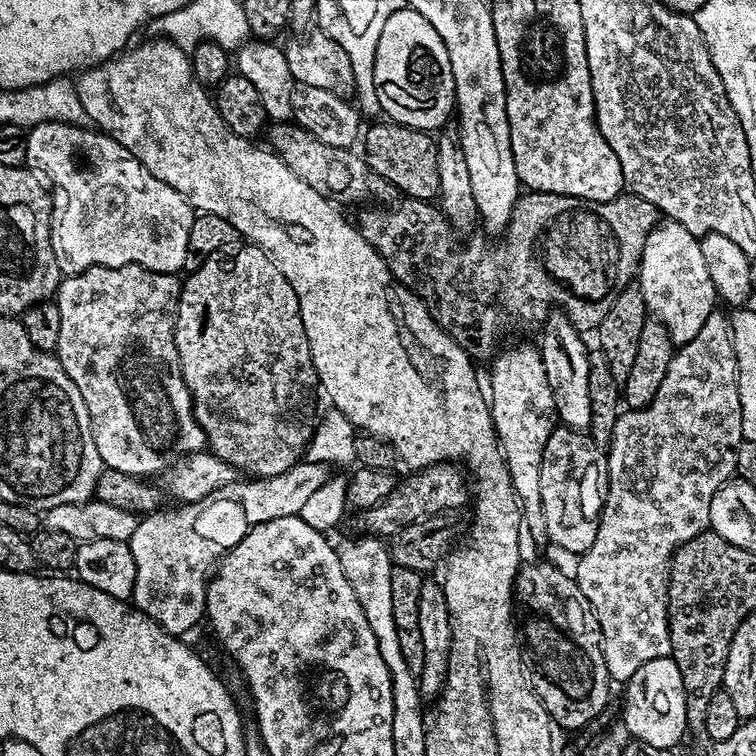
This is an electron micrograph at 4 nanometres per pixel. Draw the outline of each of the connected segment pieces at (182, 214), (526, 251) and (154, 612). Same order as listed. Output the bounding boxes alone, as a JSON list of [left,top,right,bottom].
[[26,118,194,276],[489,190,662,310],[128,460,333,635]]

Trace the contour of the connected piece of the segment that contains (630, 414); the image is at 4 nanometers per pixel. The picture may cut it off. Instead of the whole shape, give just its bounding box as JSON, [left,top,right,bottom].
[574,310,742,682]

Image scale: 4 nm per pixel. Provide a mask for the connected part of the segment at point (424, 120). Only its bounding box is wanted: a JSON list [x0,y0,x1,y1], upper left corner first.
[374,7,456,130]

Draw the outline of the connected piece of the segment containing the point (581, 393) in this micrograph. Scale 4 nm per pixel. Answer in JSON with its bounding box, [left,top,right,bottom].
[538,310,591,430]

